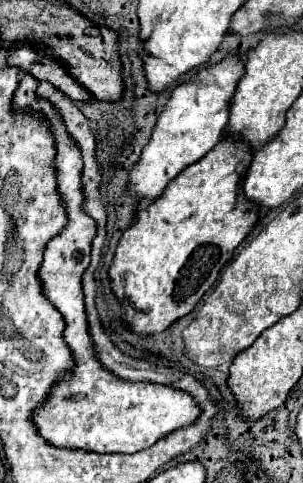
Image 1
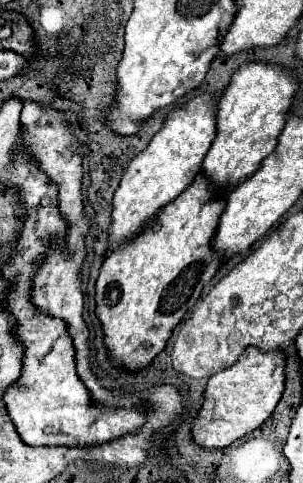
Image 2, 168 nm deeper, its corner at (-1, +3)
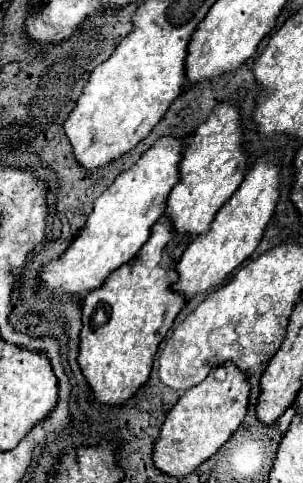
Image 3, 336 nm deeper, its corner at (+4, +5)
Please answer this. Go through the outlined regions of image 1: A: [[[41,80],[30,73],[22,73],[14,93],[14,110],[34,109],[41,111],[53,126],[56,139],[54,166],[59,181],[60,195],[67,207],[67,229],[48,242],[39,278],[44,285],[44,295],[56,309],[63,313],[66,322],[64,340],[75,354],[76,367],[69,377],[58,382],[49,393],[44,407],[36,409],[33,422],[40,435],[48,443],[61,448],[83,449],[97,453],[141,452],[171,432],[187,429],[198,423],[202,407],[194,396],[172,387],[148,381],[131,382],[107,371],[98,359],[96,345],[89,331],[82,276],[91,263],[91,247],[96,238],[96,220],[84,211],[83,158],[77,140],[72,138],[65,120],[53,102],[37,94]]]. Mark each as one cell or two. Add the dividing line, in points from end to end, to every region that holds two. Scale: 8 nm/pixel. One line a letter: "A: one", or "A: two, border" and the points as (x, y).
A: one

